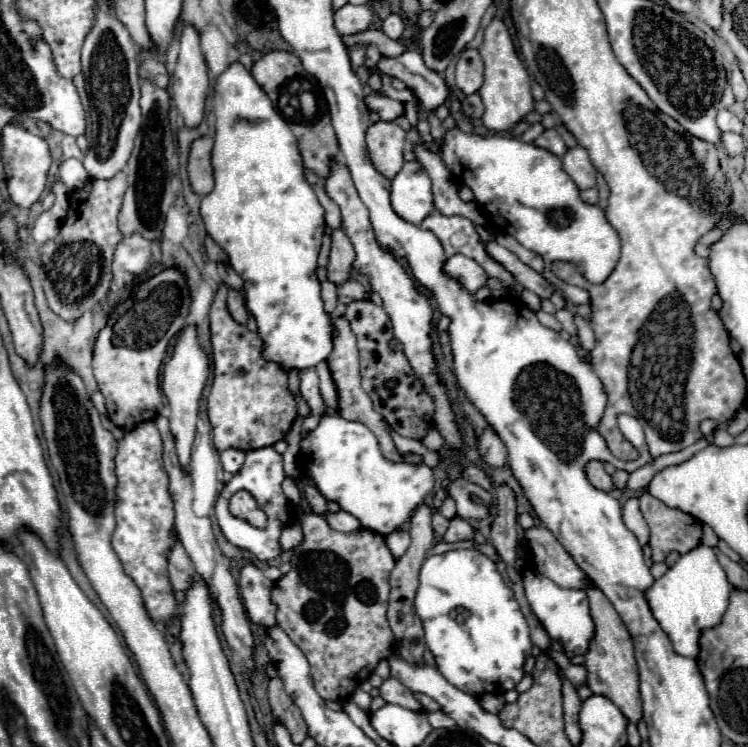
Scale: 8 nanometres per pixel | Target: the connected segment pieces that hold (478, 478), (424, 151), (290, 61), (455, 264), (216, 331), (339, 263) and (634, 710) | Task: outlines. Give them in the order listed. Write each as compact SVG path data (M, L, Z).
M466 468L464 472L462 472L462 478L466 478L468 482L474 482L474 484L478 484L480 488L484 488L484 490L490 490L492 488L492 482L490 482L490 478L486 476L486 472L484 470L480 470L480 468Z
M424 144L414 146L416 162L422 164L422 168L428 172L432 180L432 194L434 194L434 206L438 212L446 216L464 216L472 220L476 226L476 231L483 242L494 240L494 236L483 226L486 224L486 216L482 208L478 208L476 202L462 202L458 198L458 186L452 180L452 174L444 166L442 158L428 150Z
M268 52L252 66L254 80L262 86L262 90L278 100L278 86L288 80L288 76L302 76L304 68L296 54L292 52Z
M460 254L446 258L442 272L448 274L448 276L452 276L454 280L458 280L464 286L464 290L468 290L472 294L478 288L482 288L484 282L486 282L486 278L488 278L486 272L484 272L484 268L480 264L476 264L472 258L460 256Z
M220 284L210 308L210 336L214 358L214 382L208 396L208 418L216 450L238 448L256 450L272 446L290 430L296 412L296 400L288 390L286 370L262 356L262 338L244 324L232 320L226 308L228 286Z
M342 228L332 230L330 238L332 238L332 248L330 248L328 266L326 266L328 280L334 284L342 284L350 276L352 262L354 262L354 248L348 236L342 232Z
M594 582L588 584L586 594L590 600L590 616L596 626L594 638L584 654L586 668L588 668L588 686L594 694L608 696L622 710L622 714L636 724L642 718L642 700L638 692L638 668L634 660L632 638L626 626L622 624L618 612L612 608L610 600L604 596L604 592L600 592L600 588L594 586Z

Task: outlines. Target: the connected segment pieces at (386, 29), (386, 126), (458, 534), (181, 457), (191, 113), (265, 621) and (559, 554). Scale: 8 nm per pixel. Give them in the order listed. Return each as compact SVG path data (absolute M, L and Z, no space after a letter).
M390 14L386 20L384 20L384 24L382 24L382 32L388 36L388 38L400 38L402 36L402 32L406 30L406 24L404 24L404 20L398 16L398 14Z
M380 120L366 130L366 144L374 168L392 180L404 164L404 130L394 122Z
M452 518L450 520L450 526L444 534L444 540L446 542L456 542L456 540L464 540L464 538L472 538L474 534L474 528L470 526L470 522L466 522L464 518Z
M186 326L176 342L170 362L164 366L164 378L162 378L162 390L170 406L170 432L176 440L176 454L184 472L190 472L190 450L196 436L198 406L200 406L200 396L206 380L208 380L208 358L196 344L196 328Z
M184 24L182 32L178 36L178 42L180 42L180 52L178 52L176 68L172 72L172 98L174 98L178 112L182 114L184 122L186 122L186 126L198 126L204 116L204 104L206 104L206 92L208 92L208 66L202 56L200 38L198 38L198 32L194 26Z
M246 564L240 570L238 586L250 622L260 624L264 628L276 626L276 604L272 602L274 582L270 582L264 572L254 564Z
M546 526L524 530L524 540L532 552L536 570L542 576L554 580L560 588L586 588L586 574Z

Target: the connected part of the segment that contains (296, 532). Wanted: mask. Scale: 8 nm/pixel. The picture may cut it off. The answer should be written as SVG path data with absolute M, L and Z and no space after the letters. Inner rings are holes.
M298 522L286 526L284 532L280 534L280 546L282 546L282 550L292 550L300 542L302 542L302 528L300 528Z

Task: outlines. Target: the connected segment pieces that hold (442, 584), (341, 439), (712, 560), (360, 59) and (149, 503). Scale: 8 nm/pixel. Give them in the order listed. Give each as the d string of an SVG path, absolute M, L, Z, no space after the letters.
M450 550L450 552L444 552L444 554L434 554L434 556L428 556L426 562L422 564L422 570L420 570L420 586L418 586L418 592L416 592L416 614L420 616L422 624L424 624L424 630L426 630L426 644L430 648L430 652L434 654L436 658L436 666L440 670L440 674L450 682L454 684L458 690L466 692L466 694L472 694L472 696L482 696L484 692L508 692L512 690L522 678L524 678L524 660L530 656L530 650L532 650L532 642L530 642L530 632L528 632L528 624L520 612L520 606L512 594L512 590L504 584L496 564L484 556L482 552L478 550Z
M324 414L320 424L300 442L304 454L304 474L316 482L316 488L326 500L338 502L344 512L356 516L364 528L382 536L398 530L412 510L432 490L432 468L420 464L394 464L380 452L378 440L360 424L342 418L340 414Z
M700 544L698 548L682 554L678 562L654 582L654 586L646 592L646 598L654 618L660 622L662 630L672 640L674 650L680 656L696 658L700 652L700 632L720 624L728 608L730 592L732 584L728 582L724 568L718 564L714 550L710 546Z
M361 44L355 50L349 52L352 69L354 71L356 71L359 66L363 65L366 57L366 50L367 45Z
M144 422L118 442L116 476L118 476L118 502L116 502L116 528L112 534L112 548L118 554L124 572L140 588L144 606L152 620L170 620L176 610L174 592L168 580L168 550L172 548L170 530L174 526L172 498L168 492L168 476L162 468L162 442L154 422Z

